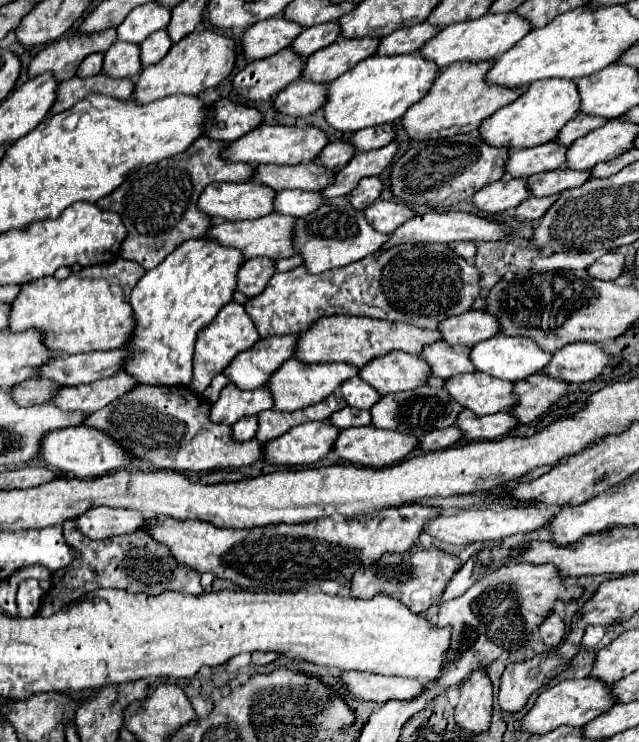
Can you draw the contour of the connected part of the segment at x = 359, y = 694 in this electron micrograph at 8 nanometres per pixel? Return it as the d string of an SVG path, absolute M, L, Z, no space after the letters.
M340 672L338 680L346 686L348 694L358 700L386 702L392 698L406 700L418 696L428 684L412 678L380 676L370 672Z

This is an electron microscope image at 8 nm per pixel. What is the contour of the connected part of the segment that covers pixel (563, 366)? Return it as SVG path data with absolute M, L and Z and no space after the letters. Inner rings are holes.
M576 342L556 350L542 374L564 380L568 384L580 384L596 378L604 366L616 366L618 362L620 358L610 358L596 344Z

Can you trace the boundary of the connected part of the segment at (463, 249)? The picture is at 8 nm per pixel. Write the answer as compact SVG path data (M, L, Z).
M456 242L456 244L450 244L450 246L452 246L452 250L454 250L458 256L462 256L464 260L472 260L474 254L476 254L474 242Z

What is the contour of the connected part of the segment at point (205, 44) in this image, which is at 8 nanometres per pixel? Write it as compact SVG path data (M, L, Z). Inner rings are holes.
M212 30L204 32L192 32L180 42L172 44L170 52L154 66L146 66L134 86L134 102L148 104L172 94L188 94L198 96L200 92L218 86L234 68L236 52L234 42L222 34L216 34Z

